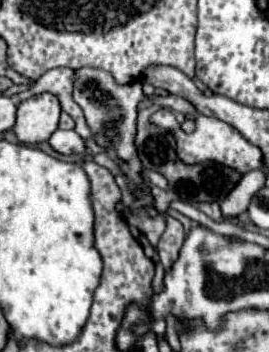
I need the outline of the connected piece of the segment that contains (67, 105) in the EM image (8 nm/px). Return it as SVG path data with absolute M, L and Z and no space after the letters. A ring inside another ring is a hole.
M52 68L48 70L38 82L34 82L26 92L20 92L18 98L20 100L26 100L30 96L36 96L36 94L42 94L42 92L52 92L54 96L58 96L60 104L62 104L62 110L66 114L70 114L76 122L76 132L88 140L90 138L90 128L86 126L86 120L82 118L82 110L80 106L72 100L72 70L70 68Z

